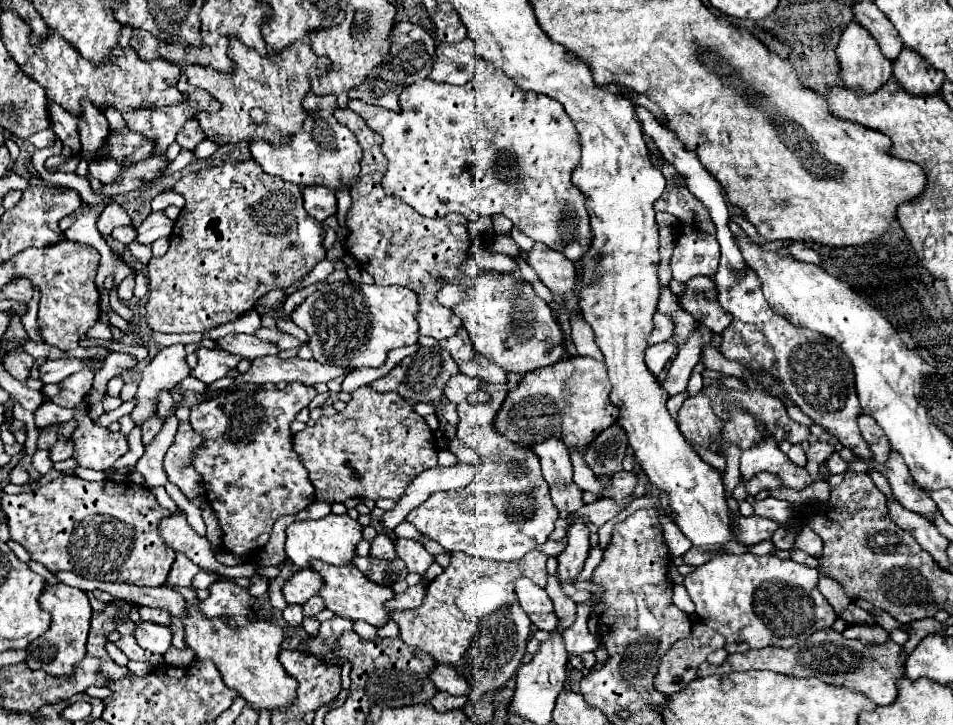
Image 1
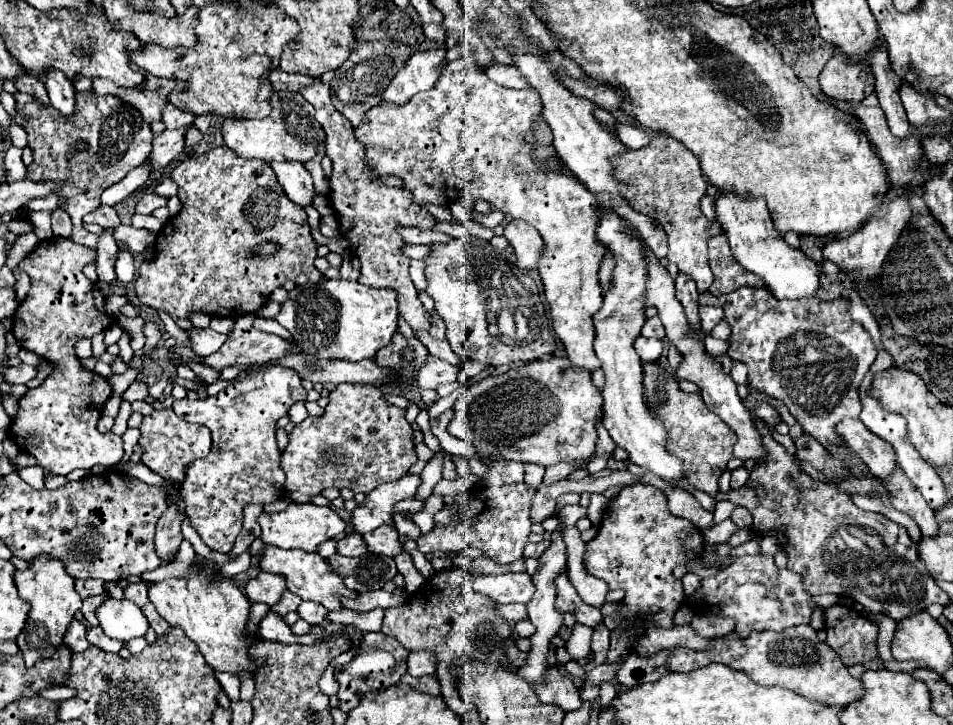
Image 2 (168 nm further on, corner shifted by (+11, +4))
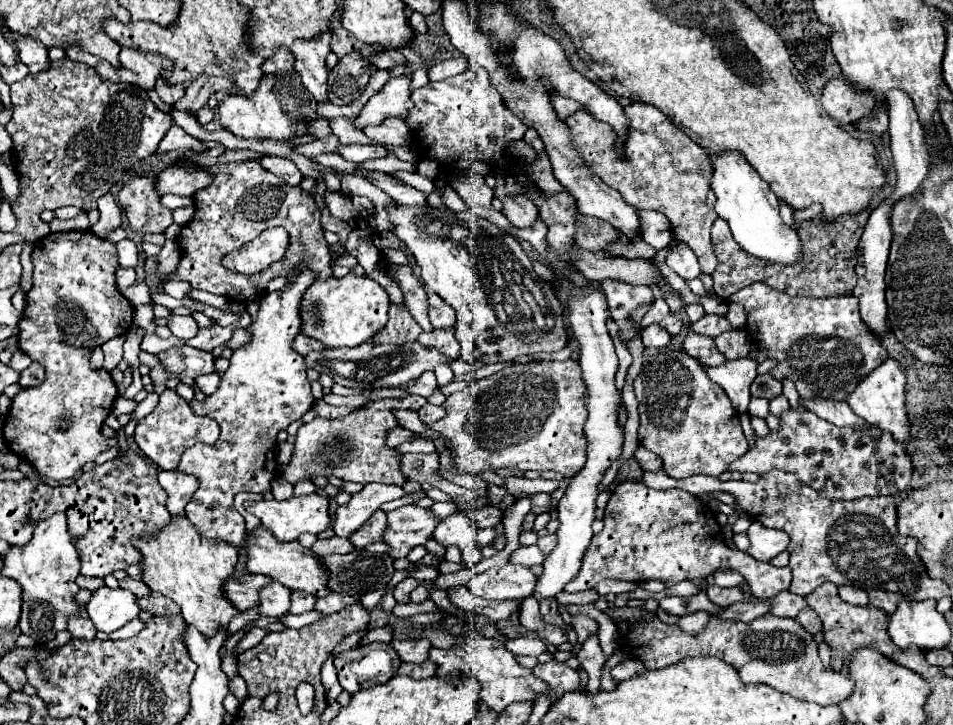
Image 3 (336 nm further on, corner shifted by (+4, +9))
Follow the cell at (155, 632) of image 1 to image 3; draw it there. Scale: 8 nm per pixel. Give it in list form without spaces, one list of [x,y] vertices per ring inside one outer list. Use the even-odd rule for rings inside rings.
[[[104,585],[92,593],[90,601],[86,603],[86,611],[98,631],[112,633],[136,619],[140,607],[136,605],[136,597],[130,591],[122,587],[110,589]]]

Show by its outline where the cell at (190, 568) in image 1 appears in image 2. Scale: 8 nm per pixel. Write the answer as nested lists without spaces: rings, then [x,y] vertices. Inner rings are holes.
[[[169,502],[167,512],[159,518],[157,522],[157,534],[155,534],[155,550],[159,554],[159,558],[169,564],[175,560],[177,550],[181,546],[181,514],[177,512],[175,504]]]

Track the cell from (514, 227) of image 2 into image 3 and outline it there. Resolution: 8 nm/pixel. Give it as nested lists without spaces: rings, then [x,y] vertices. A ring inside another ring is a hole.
[[[510,197],[510,201],[504,201],[502,213],[514,227],[532,227],[538,217],[536,205],[524,197]]]

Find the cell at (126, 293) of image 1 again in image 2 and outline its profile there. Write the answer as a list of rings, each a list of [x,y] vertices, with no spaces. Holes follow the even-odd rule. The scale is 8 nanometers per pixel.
[[[105,230],[99,236],[97,244],[97,274],[105,282],[113,284],[115,282],[115,258],[117,258],[119,246],[113,238],[113,230]]]

